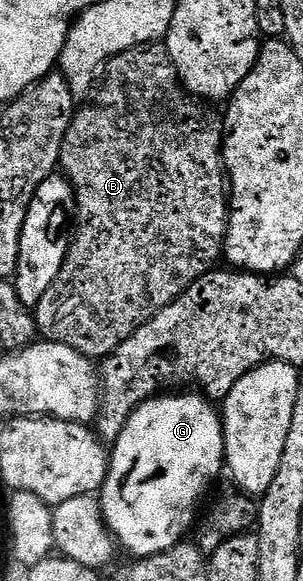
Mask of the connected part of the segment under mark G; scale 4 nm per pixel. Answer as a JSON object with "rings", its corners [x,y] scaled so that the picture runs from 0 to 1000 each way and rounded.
{"rings":[[[604,676],[594,683],[512,680],[475,690],[436,709],[363,775],[353,828],[333,843],[340,895],[366,924],[403,943],[409,938],[446,962],[515,959],[521,952],[554,952],[594,936],[630,902],[634,910],[647,902],[657,861],[693,845],[723,812],[739,812],[743,761],[726,706],[680,682],[644,676]]]}

